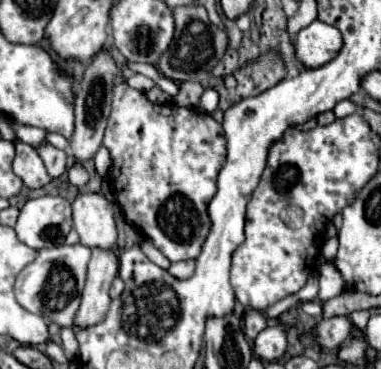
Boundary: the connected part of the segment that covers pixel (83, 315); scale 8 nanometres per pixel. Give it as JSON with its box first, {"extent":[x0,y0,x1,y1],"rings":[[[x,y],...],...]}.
{"extent":[75,249,119,327],"rings":[[[93,249],[93,257],[89,261],[89,271],[87,271],[87,283],[83,289],[83,301],[75,317],[75,323],[79,327],[95,325],[105,317],[111,303],[109,287],[117,277],[117,271],[119,271],[119,261],[115,251]]]}

